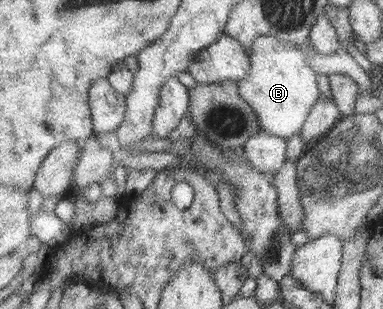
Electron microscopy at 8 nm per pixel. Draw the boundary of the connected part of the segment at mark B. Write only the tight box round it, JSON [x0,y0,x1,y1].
[237,36,322,139]

